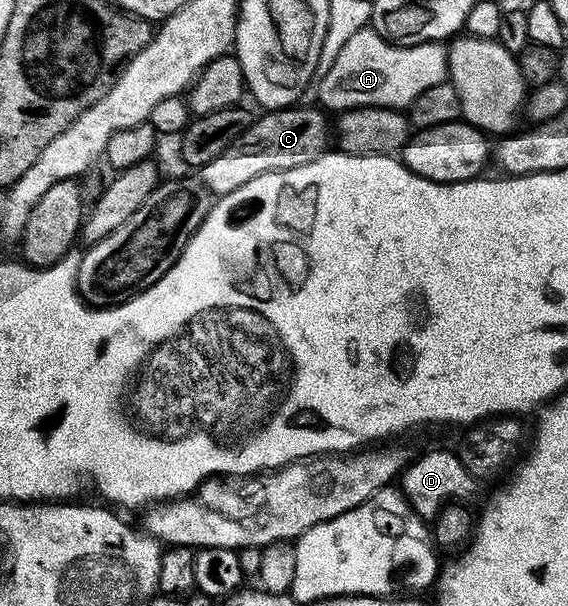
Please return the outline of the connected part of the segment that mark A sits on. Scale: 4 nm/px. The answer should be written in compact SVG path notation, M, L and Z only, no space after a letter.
M365 29L346 41L330 71L318 83L318 103L321 108L335 113L350 111L353 107L407 109L418 93L447 79L448 49L443 42L398 47L395 43L387 43L377 31Z

